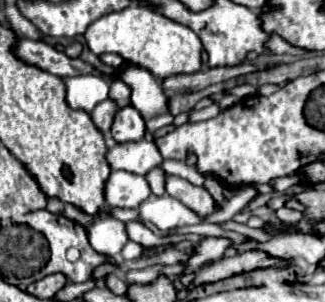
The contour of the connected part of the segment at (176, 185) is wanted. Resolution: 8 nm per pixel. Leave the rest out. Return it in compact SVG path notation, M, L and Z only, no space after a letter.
M167 175L165 177L165 191L171 197L179 199L189 209L193 209L201 217L207 217L217 209L213 197L203 187L195 187L189 181L185 181L185 179L177 177L177 175Z

